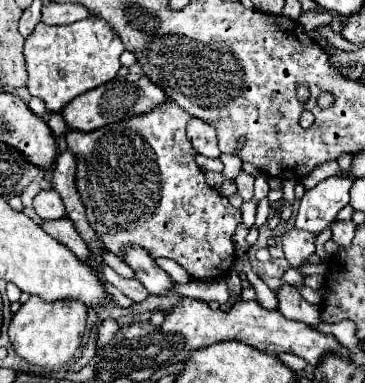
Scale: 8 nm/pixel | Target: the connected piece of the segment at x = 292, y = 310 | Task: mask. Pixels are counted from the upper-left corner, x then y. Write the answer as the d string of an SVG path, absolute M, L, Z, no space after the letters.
M290 284L280 286L276 290L276 296L280 300L278 310L288 320L298 320L298 322L304 322L308 326L318 326L322 322L322 318L320 318L320 312L322 312L320 306L306 302L294 286L290 286Z

